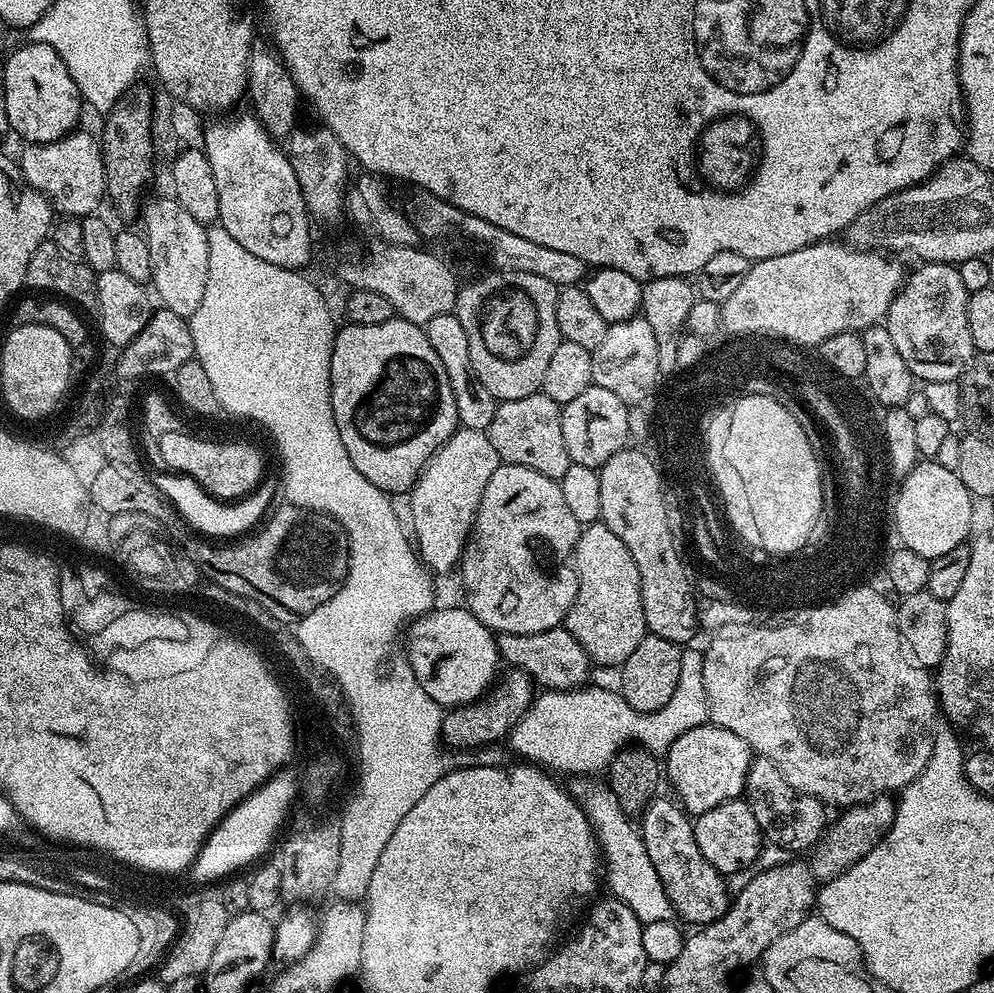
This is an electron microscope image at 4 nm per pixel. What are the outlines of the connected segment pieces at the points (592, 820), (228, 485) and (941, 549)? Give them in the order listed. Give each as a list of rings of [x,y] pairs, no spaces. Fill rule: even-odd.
[[[573,779],[571,781],[573,784],[567,785],[566,791],[575,800],[576,805],[582,809],[585,818],[588,820],[588,825],[592,828],[592,833],[596,835],[598,852],[602,857],[602,872],[603,875],[608,875],[608,888],[612,891],[609,893],[626,906],[630,906],[630,910],[634,910],[634,914],[643,925],[673,919],[672,903],[662,886],[662,880],[658,878],[658,870],[654,870],[654,862],[650,862],[650,854],[646,854],[644,838],[640,835],[639,827],[626,815],[622,806],[618,806],[618,798],[614,798],[614,794],[608,789],[607,783],[595,784],[592,780],[595,779]]]
[[[184,430],[168,434],[168,444],[164,444],[164,452],[159,457],[177,468],[188,468],[187,472],[205,491],[227,501],[237,501],[242,494],[246,494],[246,490],[254,490],[266,472],[263,458],[250,445],[203,440],[199,434],[192,434],[190,439],[184,440]],[[180,460],[188,460],[188,464],[180,464]]]
[[[921,459],[898,484],[894,515],[899,543],[914,550],[914,554],[922,554],[930,562],[946,554],[946,550],[954,550],[969,539],[972,503],[974,497],[960,481],[957,471],[947,469],[935,459]]]

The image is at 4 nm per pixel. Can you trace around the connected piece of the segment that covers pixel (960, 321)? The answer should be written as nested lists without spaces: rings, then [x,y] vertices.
[[[921,263],[907,273],[900,285],[900,292],[894,298],[886,317],[886,326],[890,330],[890,338],[894,338],[894,346],[898,346],[898,354],[906,358],[906,366],[913,377],[920,382],[959,381],[964,369],[972,357],[976,355],[974,338],[970,338],[970,318],[966,318],[966,306],[969,293],[962,286],[962,274],[959,267],[950,264]]]

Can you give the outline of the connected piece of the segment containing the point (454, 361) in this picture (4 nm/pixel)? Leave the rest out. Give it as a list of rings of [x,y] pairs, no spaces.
[[[452,312],[438,314],[438,318],[430,318],[430,322],[423,325],[426,338],[430,346],[434,346],[434,354],[442,361],[446,370],[446,378],[450,378],[450,390],[454,390],[454,406],[459,427],[487,432],[490,422],[494,422],[494,410],[498,401],[478,382],[478,374],[474,374],[474,366],[470,362],[470,342],[466,339],[466,329],[462,322]]]

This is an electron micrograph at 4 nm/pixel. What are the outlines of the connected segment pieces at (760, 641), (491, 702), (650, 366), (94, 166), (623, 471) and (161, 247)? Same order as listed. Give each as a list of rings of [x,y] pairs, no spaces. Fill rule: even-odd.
[[[871,587],[869,592],[852,592],[848,600],[840,600],[840,604],[832,604],[832,608],[808,612],[808,616],[800,616],[800,620],[796,620],[792,628],[780,628],[780,632],[756,632],[756,628],[752,628],[746,630],[746,634],[742,631],[740,638],[722,640],[718,644],[708,640],[703,654],[702,674],[706,682],[711,723],[730,730],[730,734],[738,734],[738,738],[750,745],[756,756],[770,758],[770,762],[778,766],[782,778],[786,778],[786,782],[790,782],[794,790],[818,798],[825,806],[837,804],[837,809],[843,810],[854,804],[864,804],[875,796],[899,793],[910,782],[914,782],[914,778],[922,774],[926,762],[930,762],[930,750],[934,746],[938,727],[938,697],[934,687],[934,676],[918,662],[906,639],[899,633],[893,601],[888,601],[875,587]]]
[[[508,670],[508,673],[503,676],[504,673],[473,704],[466,704],[443,713],[440,721],[440,734],[443,743],[449,749],[472,750],[477,746],[495,745],[500,742],[496,740],[503,741],[515,724],[527,714],[534,699],[532,677],[521,670]]]
[[[638,314],[633,320],[609,324],[606,338],[598,342],[592,354],[592,383],[602,386],[602,390],[610,390],[622,398],[626,405],[641,401],[641,396],[652,388],[654,378],[661,378],[659,368],[659,342],[655,340],[654,330],[650,322]]]
[[[73,130],[68,135],[49,144],[28,144],[25,152],[18,156],[20,172],[31,188],[38,190],[52,203],[57,213],[68,218],[83,218],[101,211],[100,203],[106,200],[104,182],[104,153],[100,150],[99,139],[88,132]]]
[[[626,446],[614,458],[607,460],[599,468],[602,482],[602,514],[600,520],[607,528],[614,530],[618,538],[622,538],[622,546],[630,550],[630,558],[634,558],[634,566],[638,566],[638,578],[642,590],[642,610],[646,618],[648,632],[658,638],[666,638],[666,642],[674,642],[681,646],[687,645],[687,640],[695,638],[698,627],[693,623],[692,599],[685,584],[684,572],[681,572],[680,561],[672,549],[671,536],[668,536],[664,520],[664,508],[660,502],[659,485],[656,482],[660,468],[657,461],[636,446]]]
[[[179,206],[156,208],[152,221],[142,228],[148,237],[150,258],[154,262],[152,284],[154,292],[160,295],[159,303],[174,310],[174,314],[190,318],[202,306],[202,294],[206,294],[206,278],[210,266],[208,228]]]

